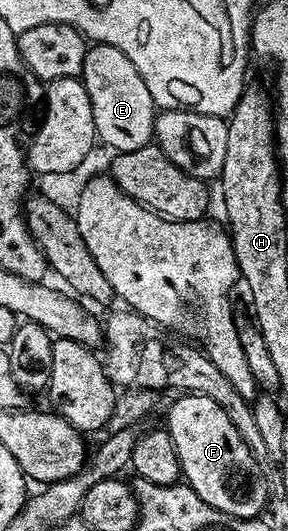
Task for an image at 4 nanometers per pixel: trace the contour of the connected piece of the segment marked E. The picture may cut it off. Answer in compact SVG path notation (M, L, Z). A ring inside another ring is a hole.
M92 43L84 56L81 75L89 102L93 106L93 122L98 143L108 144L116 153L144 148L155 134L157 109L149 94L149 86L137 74L137 66L113 45Z

